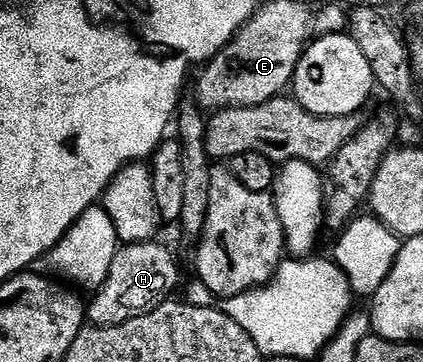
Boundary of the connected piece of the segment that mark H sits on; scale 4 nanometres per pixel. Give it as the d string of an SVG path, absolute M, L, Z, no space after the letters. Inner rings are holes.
M159 240L149 242L132 242L120 245L119 251L113 256L113 264L109 268L109 276L105 284L94 291L95 298L85 310L85 318L93 326L116 326L125 324L142 314L148 314L155 309L160 302L168 297L167 294L179 282L179 266L175 263L175 258L171 255L171 250L167 246L162 246Z

